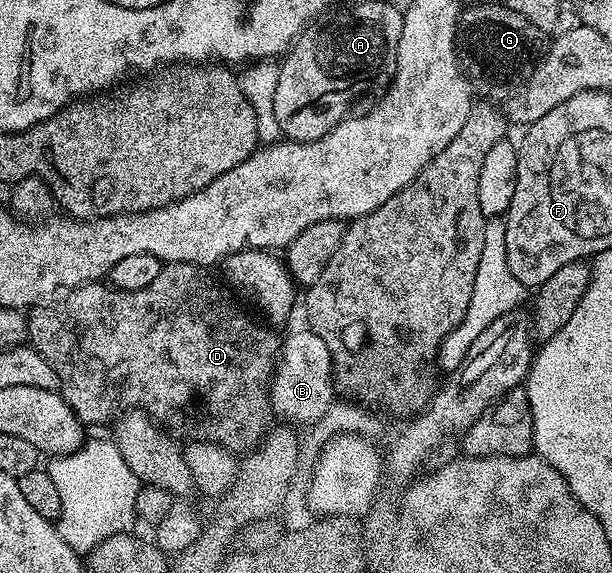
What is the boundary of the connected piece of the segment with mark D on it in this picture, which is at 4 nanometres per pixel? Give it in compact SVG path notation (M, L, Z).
M164 263L161 273L157 273L157 278L153 280L153 285L145 285L145 289L121 291L103 281L82 283L80 287L70 288L58 297L36 306L27 315L27 338L30 346L35 347L37 353L41 353L45 361L49 361L49 365L53 365L59 378L58 392L69 405L69 409L73 409L80 423L90 425L90 423L108 422L107 424L110 424L116 417L124 414L125 409L142 409L164 431L183 441L204 439L207 443L219 443L232 453L250 453L264 442L273 423L271 377L275 373L275 364L279 358L281 339L270 331L272 328L266 322L258 323L257 320L250 319L241 308L234 307L223 296L222 289L215 284L211 274L208 268L198 267L192 263Z

